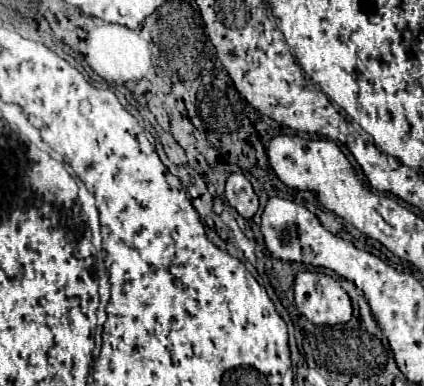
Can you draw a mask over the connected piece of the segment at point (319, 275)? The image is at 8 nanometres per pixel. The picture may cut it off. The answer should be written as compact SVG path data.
M298 272L294 278L294 302L314 324L344 324L352 316L348 294L324 272Z

